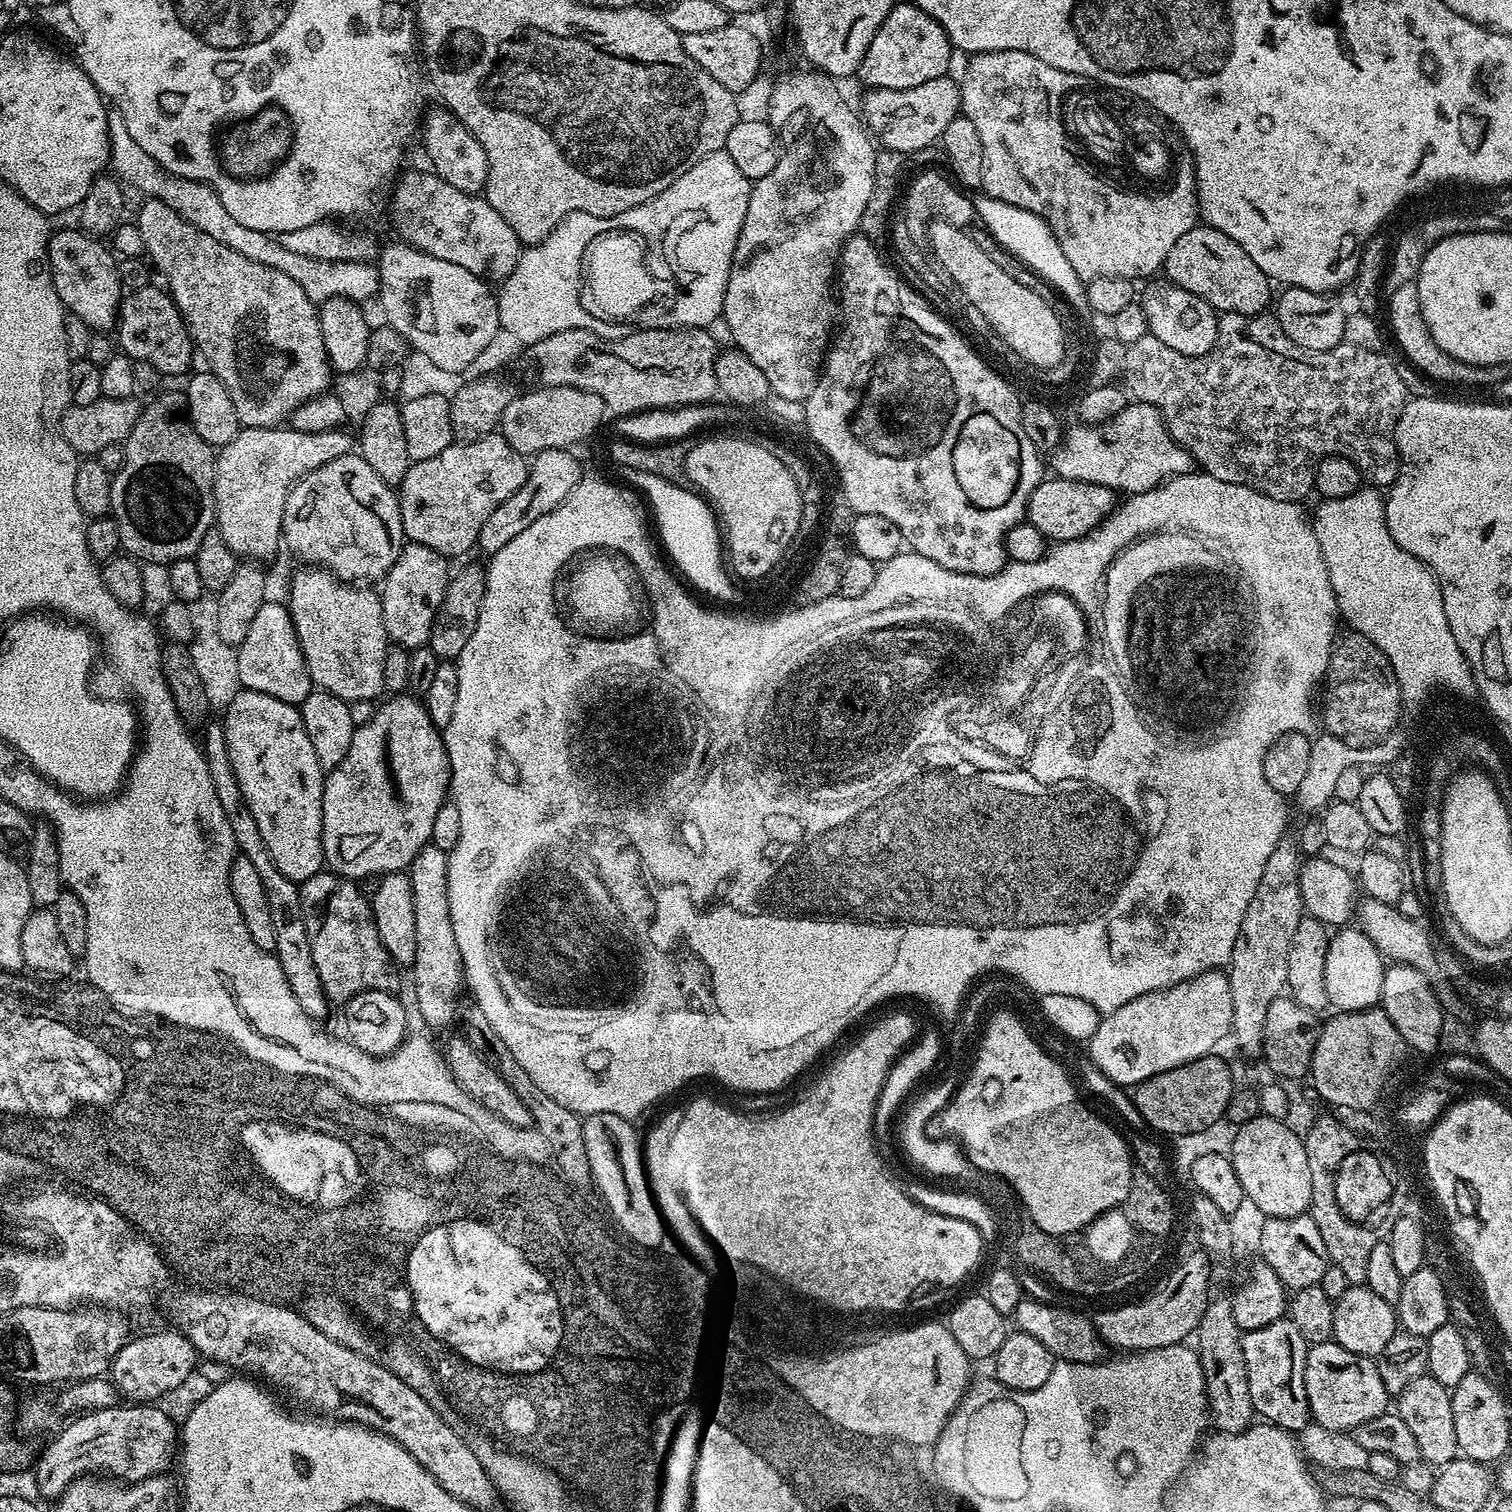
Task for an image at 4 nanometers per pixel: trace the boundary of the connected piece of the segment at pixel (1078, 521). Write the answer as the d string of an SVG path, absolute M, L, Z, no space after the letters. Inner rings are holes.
M1045 478L1028 503L1027 523L1033 524L1049 541L1076 540L1094 531L1117 507L1118 496L1111 488L1077 480ZM1052 479L1052 480L1051 480Z

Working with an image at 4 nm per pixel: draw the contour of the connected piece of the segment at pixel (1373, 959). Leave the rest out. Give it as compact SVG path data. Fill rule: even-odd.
M1344 926L1333 931L1326 950L1326 998L1329 1005L1337 1013L1365 1012L1368 1008L1377 1007L1385 967L1385 957L1359 927Z

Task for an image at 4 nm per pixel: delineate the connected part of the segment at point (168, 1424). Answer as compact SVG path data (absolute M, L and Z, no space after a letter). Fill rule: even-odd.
M131 1403L117 1404L114 1407L91 1409L86 1413L77 1415L74 1419L44 1450L34 1464L36 1472L36 1488L48 1499L48 1502L55 1501L60 1493L68 1485L73 1484L78 1475L87 1468L100 1470L102 1474L113 1479L137 1484L146 1477L159 1476L165 1473L167 1466L176 1456L179 1441L179 1429L177 1421L168 1414L159 1410L153 1403Z

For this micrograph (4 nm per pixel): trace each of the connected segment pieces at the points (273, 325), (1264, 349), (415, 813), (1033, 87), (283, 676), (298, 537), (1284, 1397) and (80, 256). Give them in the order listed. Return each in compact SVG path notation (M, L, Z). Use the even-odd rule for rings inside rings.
M151 198L143 201L140 213L134 216L138 230L142 230L144 251L155 271L164 275L163 283L188 325L195 347L208 359L207 367L219 378L222 386L230 390L236 417L246 428L275 428L283 425L298 406L315 396L323 396L320 382L308 382L308 316L318 311L318 306L306 296L306 290L282 270L250 262L238 250L222 246L218 238L202 234L186 222L166 202Z
M1223 313L1218 319L1218 338L1214 346L1204 356L1187 356L1178 354L1166 342L1158 342L1151 334L1138 338L1138 342L1127 345L1124 349L1124 371L1122 384L1127 395L1133 401L1154 406L1164 419L1168 432L1187 452L1192 454L1193 461L1203 471L1208 472L1214 478L1222 478L1222 482L1234 482L1250 486L1250 490L1265 492L1270 498L1278 498L1282 502L1303 501L1303 496L1313 487L1312 473L1321 460L1327 456L1341 456L1354 466L1358 466L1361 477L1371 487L1377 490L1387 490L1398 478L1400 469L1400 455L1396 452L1396 420L1402 414L1405 404L1410 399L1408 388L1396 369L1396 364L1383 351L1364 350L1359 346L1340 343L1330 350L1306 350L1298 346L1284 333L1282 326L1276 320L1275 315L1261 314L1259 316L1247 316L1246 314Z
M396 694L388 701L377 707L373 717L364 725L357 727L354 735L350 738L350 750L338 766L331 769L324 777L324 793L322 794L322 846L324 847L325 865L336 875L345 877L357 882L363 881L363 876L379 878L388 872L403 872L411 865L412 860L430 843L432 831L434 830L434 818L438 810L444 805L445 800L450 796L450 769L448 766L448 752L444 749L444 738L441 729L436 727L430 718L428 709L424 707L419 699L416 700L409 694Z
M1002 50L1001 52L978 52L964 68L964 77L959 77L960 106L962 115L970 118L974 126L978 126L978 134L982 138L982 192L983 195L1006 202L1010 206L1018 206L1022 210L1030 210L1038 218L1042 218L1052 227L1054 238L1058 238L1058 246L1062 246L1062 254L1066 254L1070 266L1074 266L1074 274L1082 281L1117 276L1135 281L1136 276L1152 278L1164 267L1166 254L1170 254L1170 246L1186 234L1186 230L1197 227L1198 205L1196 202L1196 166L1192 163L1192 152L1184 143L1183 136L1166 123L1163 116L1152 111L1141 101L1110 88L1103 87L1085 76L1070 74L1066 70L1058 70L1054 66L1046 66L1042 58L1034 58L1034 54L1026 54L1022 50ZM1178 152L1180 164L1158 164L1168 162Z
M265 602L261 606L258 614L254 614L254 622L250 622L250 630L246 630L246 638L236 648L236 652L238 673L244 688L270 694L282 702L297 706L303 704L305 698L314 691L294 622L283 603Z
M359 454L339 456L322 467L315 468L298 480L288 494L284 511L284 534L286 548L301 556L308 566L319 566L333 572L340 580L349 582L379 581L394 566L398 554L403 550L406 537L402 530L400 502L393 485L388 484L364 461Z
M1291 1318L1276 1320L1261 1329L1250 1329L1242 1335L1242 1354L1246 1354L1246 1378L1250 1378L1250 1402L1254 1402L1257 1417L1293 1434L1300 1434L1310 1424L1306 1385L1303 1381L1309 1347L1308 1341L1302 1338L1302 1334L1298 1334L1298 1326L1294 1326Z
M79 227L64 228L61 232L53 231L48 238L48 266L52 269L52 290L58 294L60 303L71 315L82 318L86 326L97 332L111 333L116 327L120 315L122 285L117 257L103 239L89 236Z

